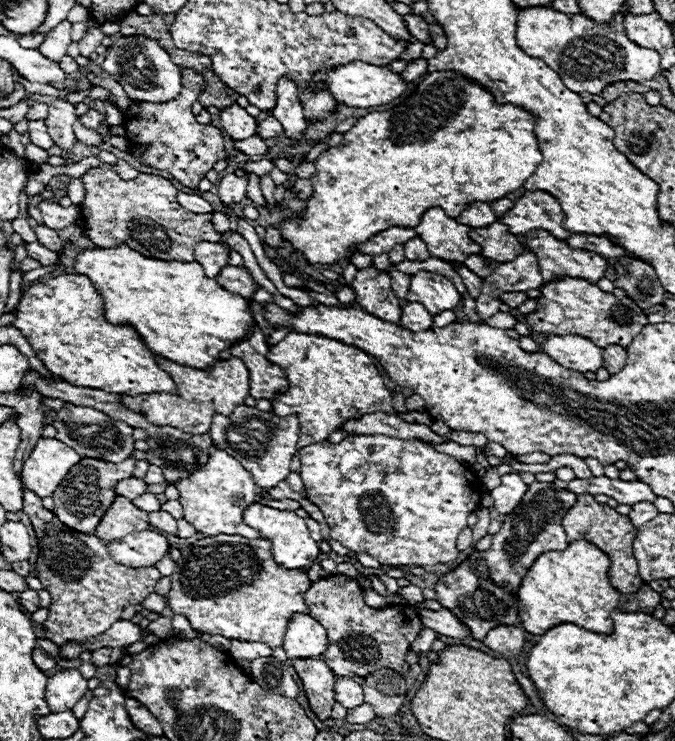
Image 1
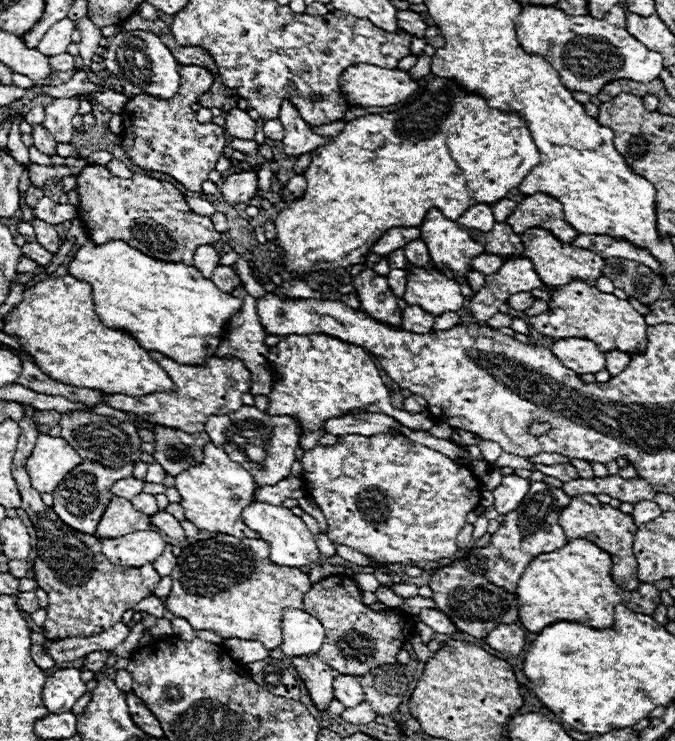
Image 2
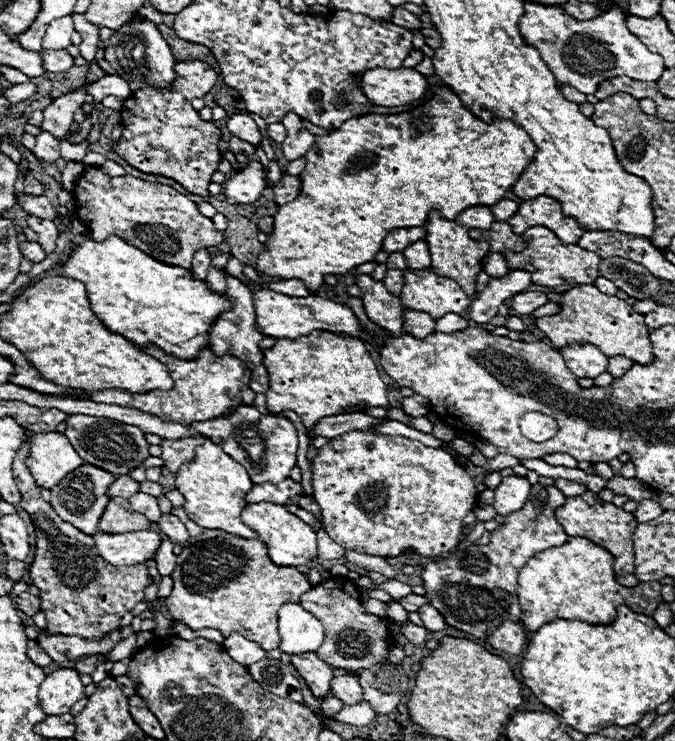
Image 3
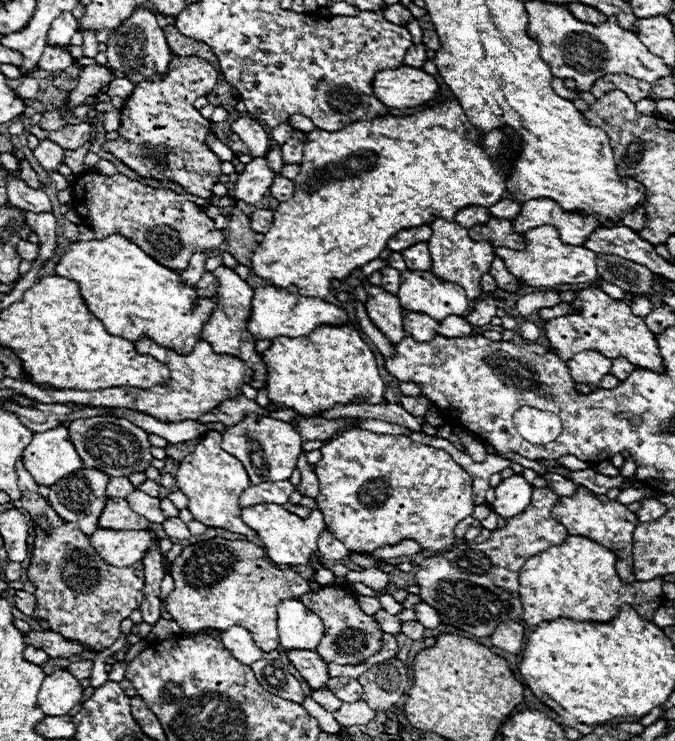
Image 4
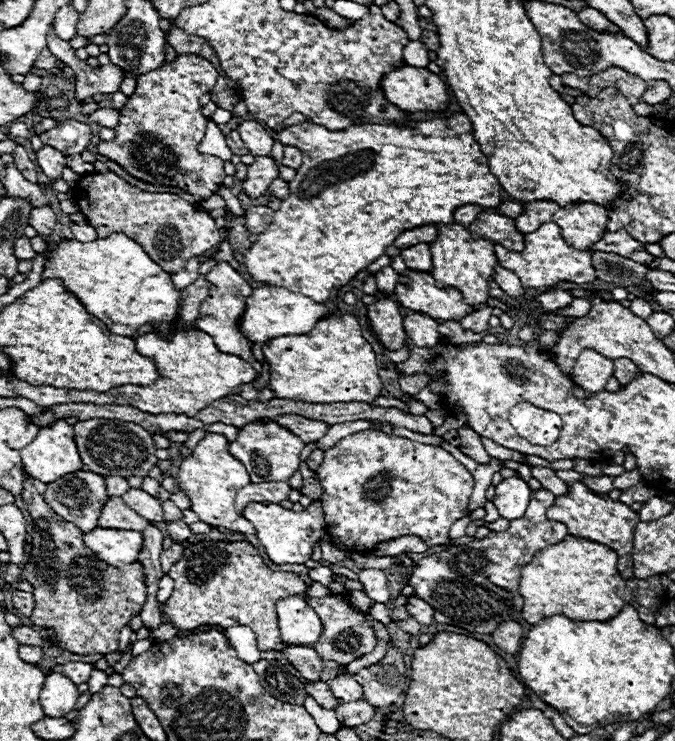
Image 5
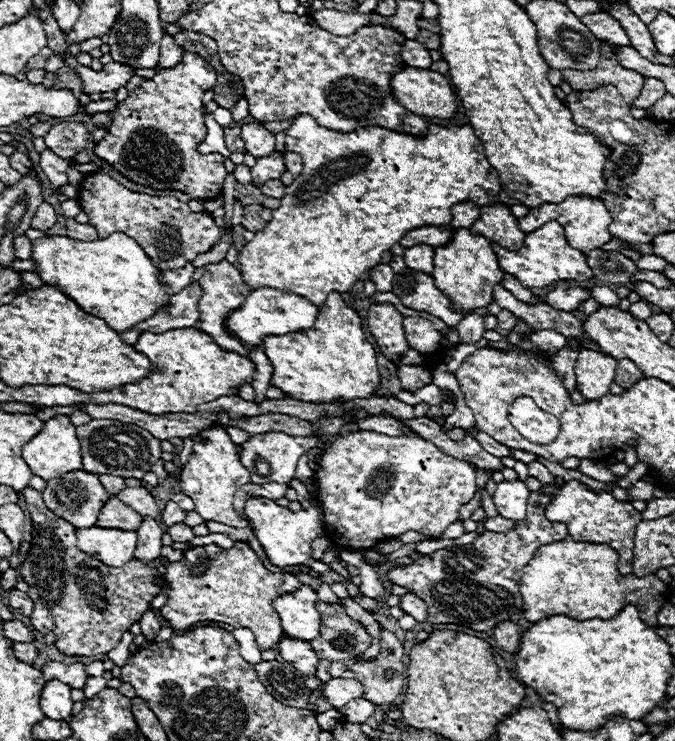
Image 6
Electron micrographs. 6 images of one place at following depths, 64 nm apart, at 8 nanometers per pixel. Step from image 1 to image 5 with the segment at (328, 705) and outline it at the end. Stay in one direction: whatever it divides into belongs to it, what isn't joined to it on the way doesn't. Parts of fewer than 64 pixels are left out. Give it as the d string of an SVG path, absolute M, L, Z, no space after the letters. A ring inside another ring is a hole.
M284 644L282 652L284 652L284 656L288 658L288 662L290 662L308 682L318 682L318 680L320 680L324 662L320 660L320 656L316 654L314 648L310 648L310 646L288 646L288 644Z

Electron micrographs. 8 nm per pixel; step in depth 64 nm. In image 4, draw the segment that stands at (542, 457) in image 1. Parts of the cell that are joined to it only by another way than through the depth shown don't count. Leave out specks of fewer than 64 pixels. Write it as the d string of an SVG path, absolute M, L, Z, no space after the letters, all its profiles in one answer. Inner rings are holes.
M560 456L560 458L556 458L554 460L558 466L564 466L564 468L568 468L568 470L586 470L586 468L592 468L594 470L594 466L588 466L588 462L582 462L582 460L578 460L576 456Z

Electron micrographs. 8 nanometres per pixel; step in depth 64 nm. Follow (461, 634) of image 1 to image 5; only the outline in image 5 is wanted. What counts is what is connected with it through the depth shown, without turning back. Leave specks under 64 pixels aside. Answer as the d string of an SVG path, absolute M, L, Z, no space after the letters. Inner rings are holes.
M412 596L412 598L408 598L406 608L408 608L410 616L412 616L414 620L418 620L420 624L424 624L424 626L434 624L434 608L432 608L432 606L428 606L424 600L420 600L420 598Z

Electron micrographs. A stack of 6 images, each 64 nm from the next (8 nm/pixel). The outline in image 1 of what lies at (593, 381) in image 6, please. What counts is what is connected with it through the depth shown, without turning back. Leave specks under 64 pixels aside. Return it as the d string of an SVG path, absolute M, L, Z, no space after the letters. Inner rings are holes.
M546 336L542 350L570 370L596 372L602 366L602 348L584 336Z

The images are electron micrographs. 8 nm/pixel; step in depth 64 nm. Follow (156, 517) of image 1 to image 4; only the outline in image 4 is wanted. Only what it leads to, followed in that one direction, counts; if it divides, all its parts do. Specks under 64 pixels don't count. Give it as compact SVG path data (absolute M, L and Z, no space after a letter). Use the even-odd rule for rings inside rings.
M166 518L164 522L162 522L162 526L164 526L164 532L166 532L166 536L168 538L172 538L172 540L188 540L190 538L190 532L188 532L188 526L180 520L180 518Z

